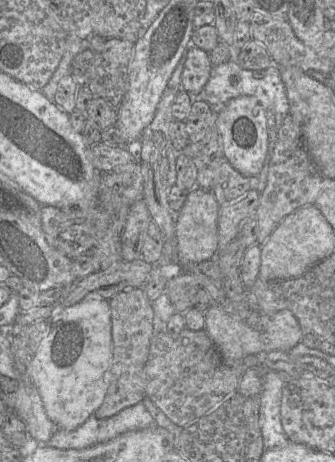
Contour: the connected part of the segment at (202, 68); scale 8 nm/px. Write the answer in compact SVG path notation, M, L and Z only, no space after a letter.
M190 46L182 72L182 89L194 97L198 95L208 82L212 67L207 52Z

